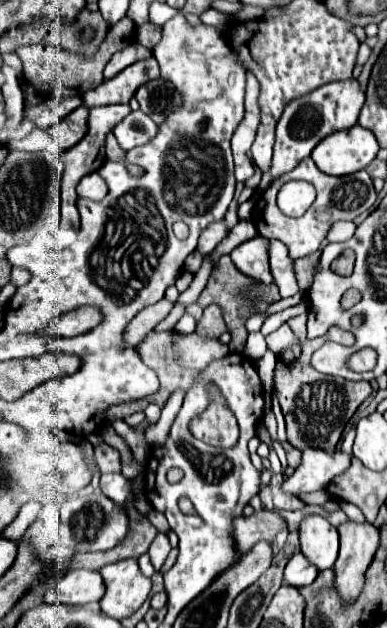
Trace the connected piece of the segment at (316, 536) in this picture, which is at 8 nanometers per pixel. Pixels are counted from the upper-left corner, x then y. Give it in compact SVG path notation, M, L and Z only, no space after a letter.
M308 515L302 525L300 525L300 545L302 545L302 553L322 571L322 569L330 569L334 567L334 561L338 557L338 531L336 527L332 527L324 517L320 515Z

